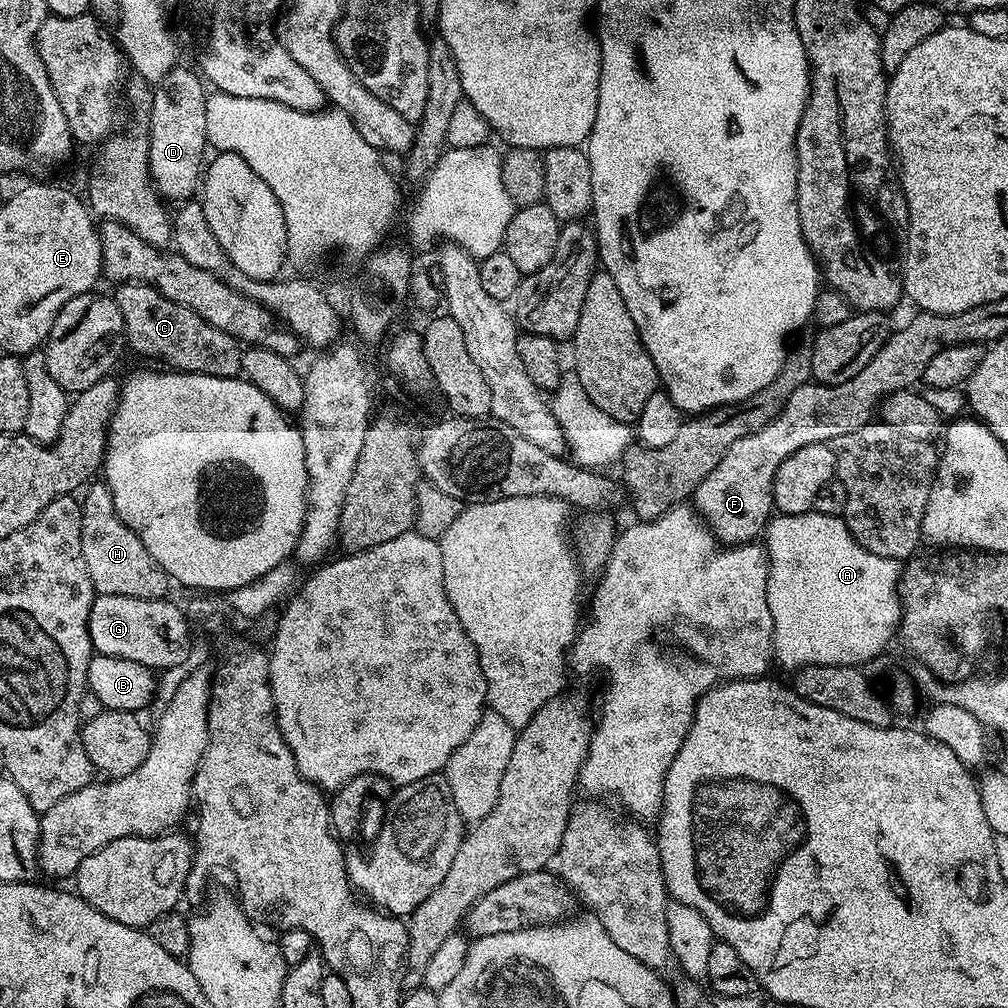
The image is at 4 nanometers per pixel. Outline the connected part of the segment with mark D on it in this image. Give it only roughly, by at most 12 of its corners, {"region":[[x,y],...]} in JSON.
{"region":[[176,66],[152,93],[148,174],[191,201],[206,167],[208,98]]}

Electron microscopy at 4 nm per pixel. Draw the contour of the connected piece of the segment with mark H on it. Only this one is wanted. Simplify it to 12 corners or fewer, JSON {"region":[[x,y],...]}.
{"region":[[82,496],[82,558],[99,595],[163,600],[170,578],[116,513]]}

